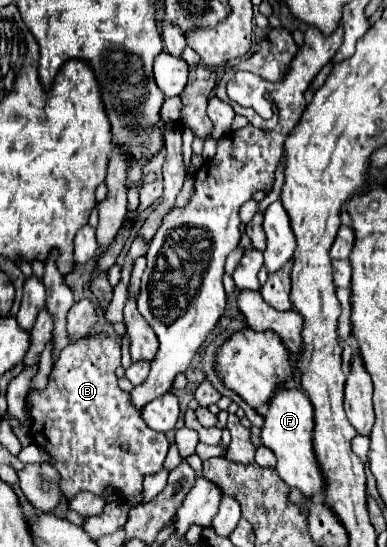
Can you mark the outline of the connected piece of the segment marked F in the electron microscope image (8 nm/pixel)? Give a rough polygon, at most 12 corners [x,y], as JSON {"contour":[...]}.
{"contour":[[295,388],[269,402],[261,440],[303,494],[325,492],[313,404]]}

